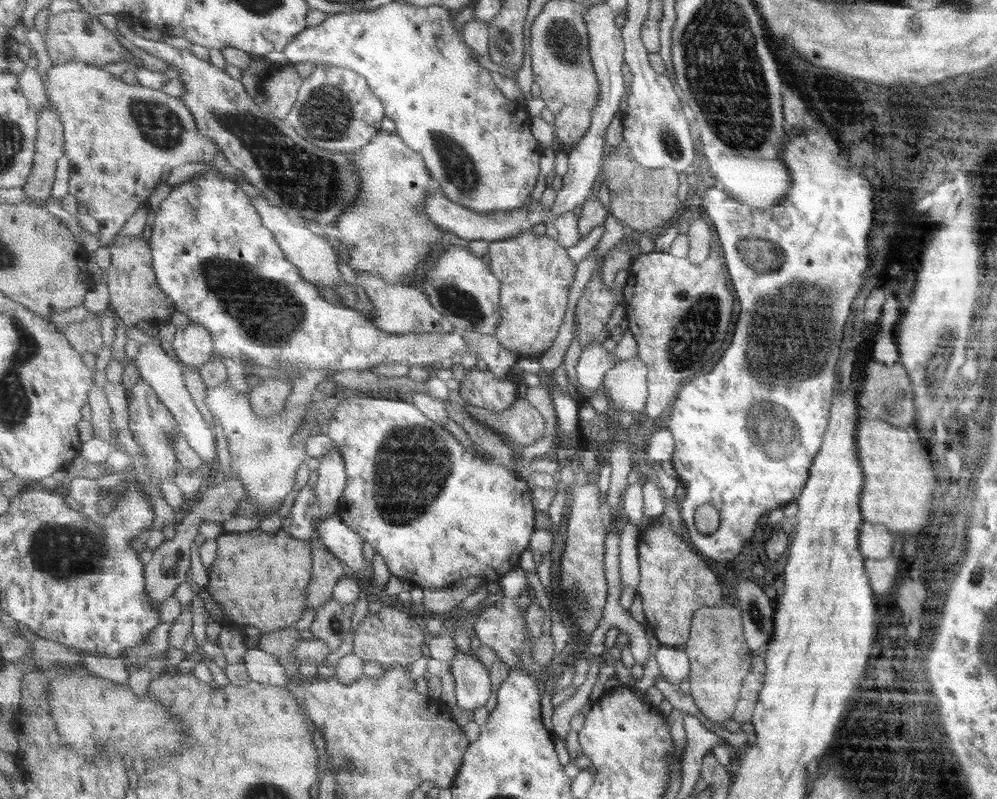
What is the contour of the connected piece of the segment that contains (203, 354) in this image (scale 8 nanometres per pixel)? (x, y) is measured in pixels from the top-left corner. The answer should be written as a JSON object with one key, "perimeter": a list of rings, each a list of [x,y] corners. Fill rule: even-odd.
{"perimeter":[[[192,321],[186,328],[178,328],[173,344],[178,360],[199,370],[216,353],[215,336],[207,326],[199,322]]]}

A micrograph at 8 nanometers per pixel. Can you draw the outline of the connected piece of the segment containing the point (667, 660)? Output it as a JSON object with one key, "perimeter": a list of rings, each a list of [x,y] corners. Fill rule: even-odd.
{"perimeter":[[[662,644],[657,652],[657,661],[660,664],[662,676],[671,683],[682,684],[690,680],[691,659],[684,647],[675,648]]]}

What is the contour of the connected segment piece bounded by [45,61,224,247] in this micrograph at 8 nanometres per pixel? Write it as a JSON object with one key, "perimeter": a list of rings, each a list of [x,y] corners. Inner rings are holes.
{"perimeter":[[[83,61],[70,62],[70,64],[54,65],[47,70],[45,84],[51,102],[56,104],[60,111],[61,119],[65,126],[66,135],[66,158],[70,160],[70,193],[80,202],[81,208],[95,217],[100,224],[100,231],[97,234],[102,246],[108,247],[108,244],[117,240],[116,236],[126,226],[126,222],[140,210],[138,202],[148,202],[150,196],[154,194],[156,186],[168,177],[173,168],[184,166],[190,163],[215,164],[220,162],[220,156],[224,156],[222,146],[220,146],[211,136],[206,136],[200,132],[198,120],[195,119],[195,113],[188,108],[188,105],[182,98],[170,96],[161,89],[146,88],[146,86],[134,86],[129,84],[115,74],[112,74],[107,68],[90,65]]]}

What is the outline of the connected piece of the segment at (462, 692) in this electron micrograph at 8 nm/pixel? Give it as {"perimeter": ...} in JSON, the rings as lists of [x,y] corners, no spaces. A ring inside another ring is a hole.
{"perimeter":[[[476,650],[467,654],[456,651],[457,657],[446,669],[456,675],[459,706],[466,710],[478,710],[492,698],[493,680],[488,667],[477,657]]]}

